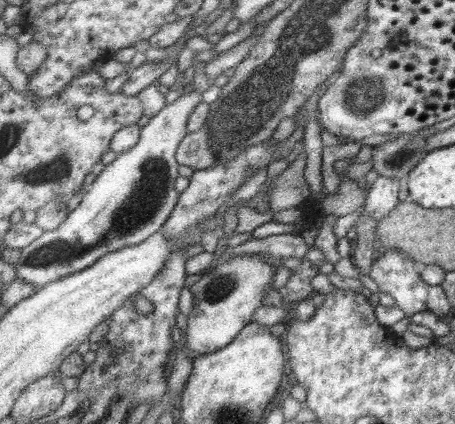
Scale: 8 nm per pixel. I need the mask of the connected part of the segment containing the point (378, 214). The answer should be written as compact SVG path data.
M378 176L368 189L369 192L365 195L364 210L359 214L359 218L360 216L373 216L378 222L399 203L397 199L399 181Z

